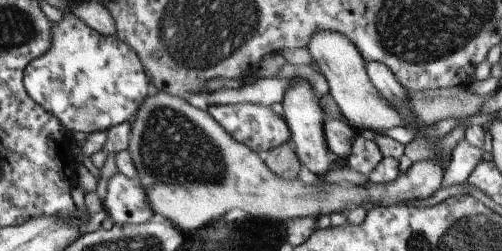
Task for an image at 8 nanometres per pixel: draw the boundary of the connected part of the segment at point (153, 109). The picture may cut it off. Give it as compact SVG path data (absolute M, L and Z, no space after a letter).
M157 91L153 96L143 99L141 106L130 122L129 150L131 162L137 171L137 180L146 194L148 205L154 214L166 216L179 230L195 230L209 220L219 220L229 210L243 210L255 218L288 221L292 218L319 217L331 212L347 213L357 206L365 204L377 207L397 205L399 202L429 198L440 187L444 170L426 159L413 163L406 171L399 173L388 183L374 183L367 180L363 185L340 186L337 183L306 184L297 177L277 178L265 166L265 163L248 146L238 143L225 132L211 115L202 108L201 103L192 103L170 93Z

